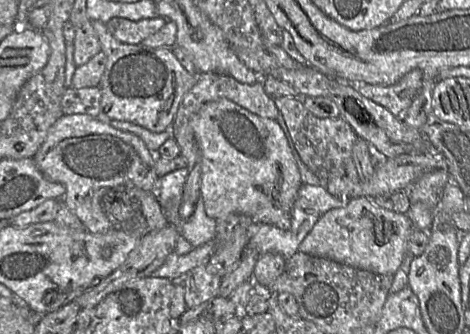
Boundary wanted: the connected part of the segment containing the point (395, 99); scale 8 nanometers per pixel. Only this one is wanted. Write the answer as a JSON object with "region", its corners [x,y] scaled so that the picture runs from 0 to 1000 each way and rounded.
{"region":[[[881,207],[862,222],[836,254],[760,251],[762,275],[815,317],[836,344],[855,350],[877,299],[902,257],[904,228],[898,210]]]}

